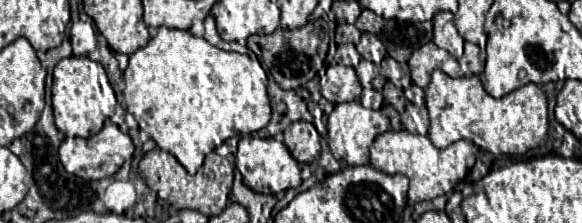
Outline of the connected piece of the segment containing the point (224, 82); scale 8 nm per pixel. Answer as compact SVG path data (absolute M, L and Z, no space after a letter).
M158 27L150 43L130 55L124 71L124 103L134 115L142 131L146 131L162 151L172 153L188 173L196 173L208 153L234 135L248 135L264 129L270 123L270 101L266 93L266 71L256 55L240 55L222 51L210 45L204 37L194 37L190 31Z

